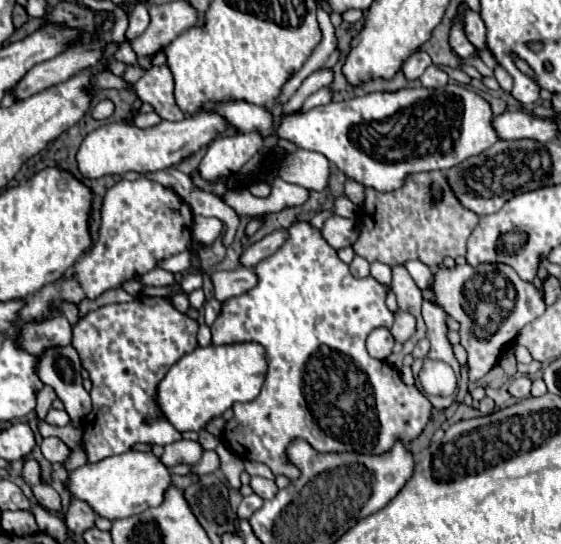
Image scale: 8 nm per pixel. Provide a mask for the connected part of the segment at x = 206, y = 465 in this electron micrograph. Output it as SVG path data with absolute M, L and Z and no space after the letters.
M204 451L202 459L196 465L190 467L190 473L194 473L194 475L208 475L208 473L214 473L218 467L220 467L218 453L216 451Z

